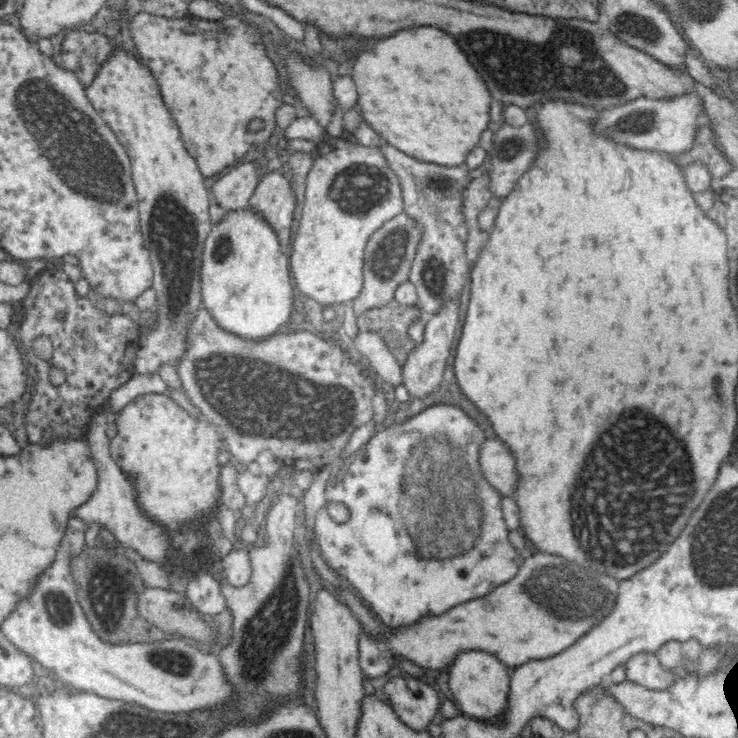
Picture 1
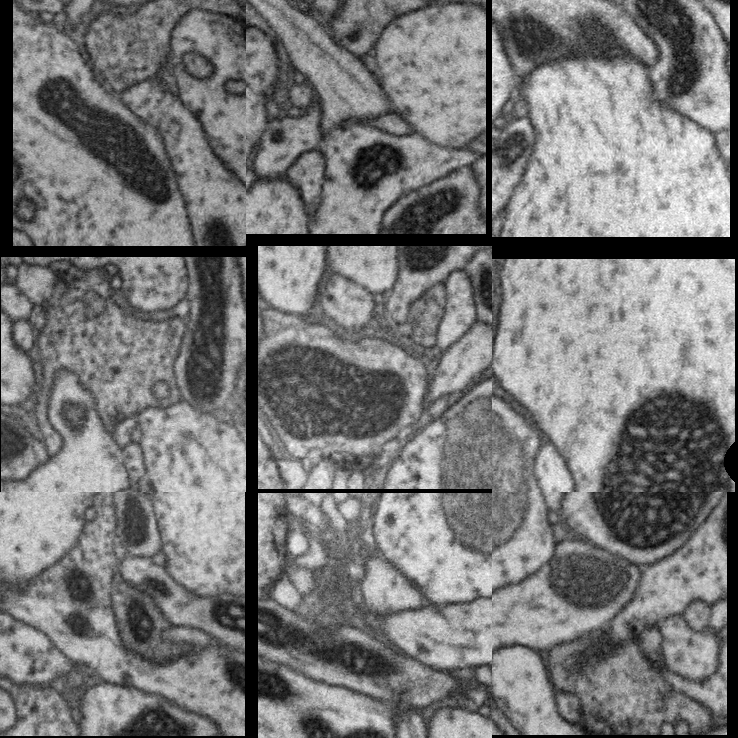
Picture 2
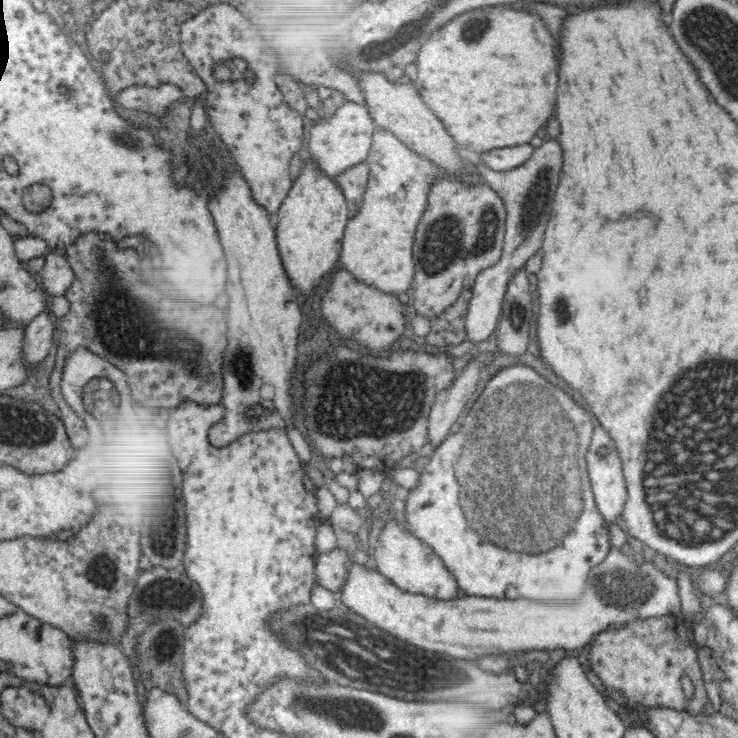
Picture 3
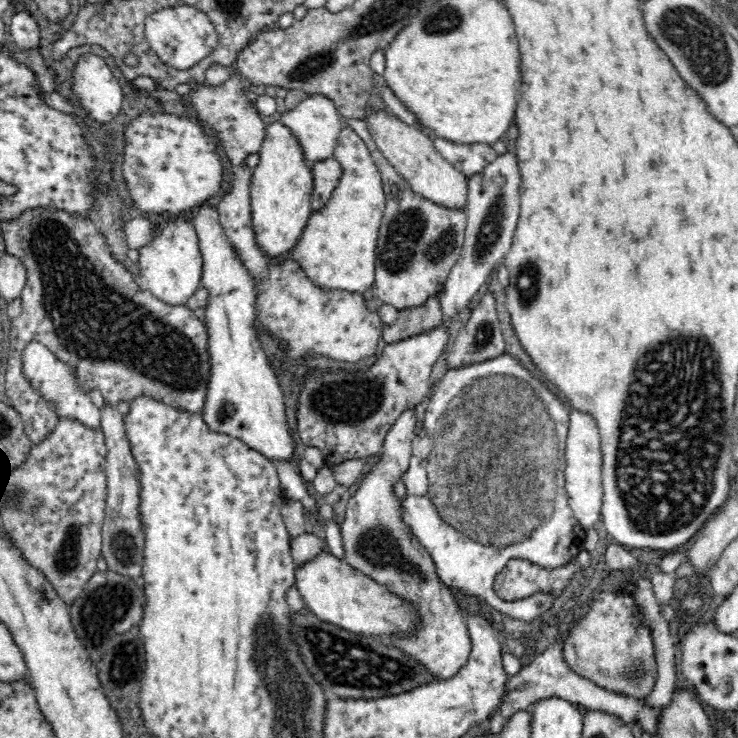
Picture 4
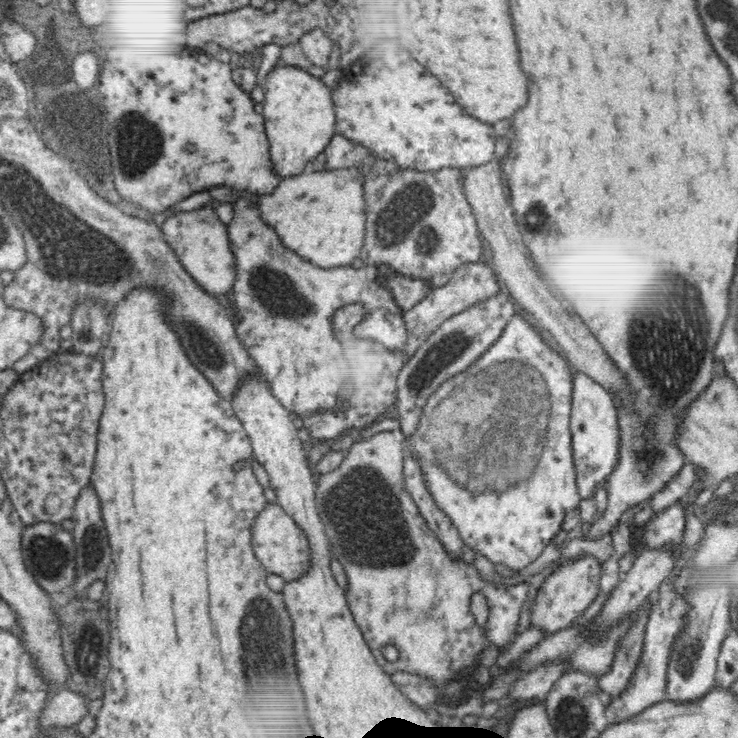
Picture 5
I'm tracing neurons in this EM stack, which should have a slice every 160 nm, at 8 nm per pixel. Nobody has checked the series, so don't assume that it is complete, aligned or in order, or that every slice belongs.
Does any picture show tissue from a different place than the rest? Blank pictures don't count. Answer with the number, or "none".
none

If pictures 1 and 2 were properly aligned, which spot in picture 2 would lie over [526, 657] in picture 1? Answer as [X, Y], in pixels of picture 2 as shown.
[554, 644]

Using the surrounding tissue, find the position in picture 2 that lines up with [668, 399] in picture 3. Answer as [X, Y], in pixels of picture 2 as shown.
[631, 410]

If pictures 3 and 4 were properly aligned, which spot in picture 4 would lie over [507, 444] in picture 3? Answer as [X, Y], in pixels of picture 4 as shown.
[474, 443]

